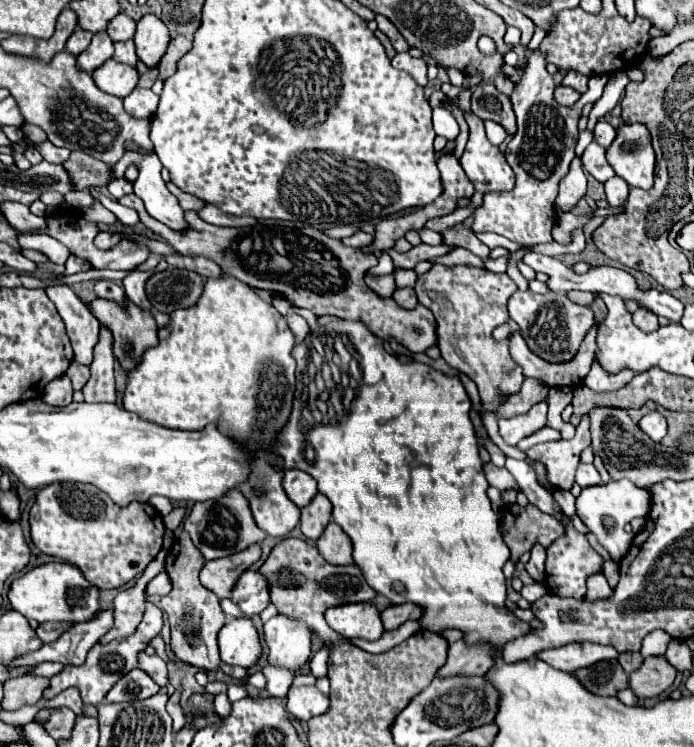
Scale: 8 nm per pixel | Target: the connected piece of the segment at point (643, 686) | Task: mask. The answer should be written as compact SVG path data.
M648 656L644 664L630 674L630 688L638 698L652 698L668 690L678 676L678 670L666 656Z

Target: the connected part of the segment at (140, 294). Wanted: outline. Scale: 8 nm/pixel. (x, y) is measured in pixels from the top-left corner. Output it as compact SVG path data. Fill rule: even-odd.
M130 272L124 278L124 290L126 290L128 300L132 300L142 310L150 310L152 308L152 304L146 298L146 292L144 292L144 284L146 284L146 280L150 276L152 276L152 272Z

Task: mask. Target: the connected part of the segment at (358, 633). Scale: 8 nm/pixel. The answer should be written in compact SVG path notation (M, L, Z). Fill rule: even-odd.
M370 602L334 606L328 608L324 616L328 626L346 638L378 640L384 632L384 628L380 626L380 612ZM366 632L376 632L376 636Z

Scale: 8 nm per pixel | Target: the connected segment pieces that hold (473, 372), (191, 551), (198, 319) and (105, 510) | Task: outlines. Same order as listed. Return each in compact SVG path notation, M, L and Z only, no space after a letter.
M434 264L416 282L418 302L432 310L438 322L438 348L448 366L468 374L480 392L486 410L498 408L498 392L518 392L524 380L522 368L510 358L506 342L494 342L492 330L510 320L506 310L508 298L518 290L508 274L494 274L472 266Z
M182 532L166 556L166 572L172 580L172 592L162 598L162 610L168 614L172 628L172 650L178 660L196 664L198 668L214 670L220 664L216 634L226 624L226 616L220 608L220 598L204 588L198 580L198 572L204 564L204 558L198 554L196 546L190 542L190 536Z
M222 276L208 280L202 298L196 306L170 314L170 324L160 328L158 348L148 348L136 370L128 374L124 392L124 408L136 412L142 420L174 430L202 430L206 424L216 424L222 434L238 442L250 454L250 474L238 490L250 502L256 524L270 536L286 536L300 520L300 508L286 496L282 488L282 460L274 452L278 434L286 426L294 400L294 368L292 358L294 336L286 318L268 302L260 300L250 286L236 278Z
M50 484L36 494L30 510L30 536L36 548L78 566L84 578L96 588L118 588L142 574L160 552L162 534L164 522L156 508L140 502L120 508L90 484Z

